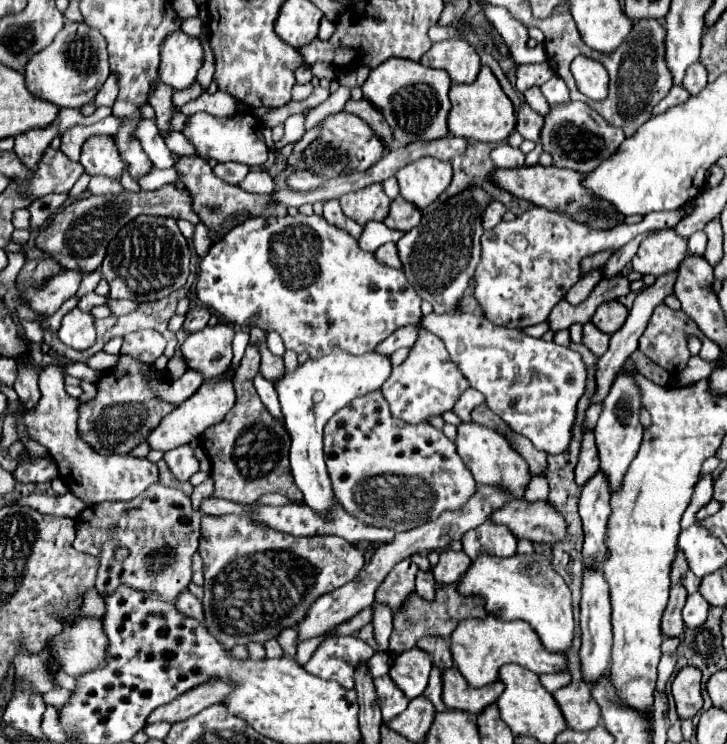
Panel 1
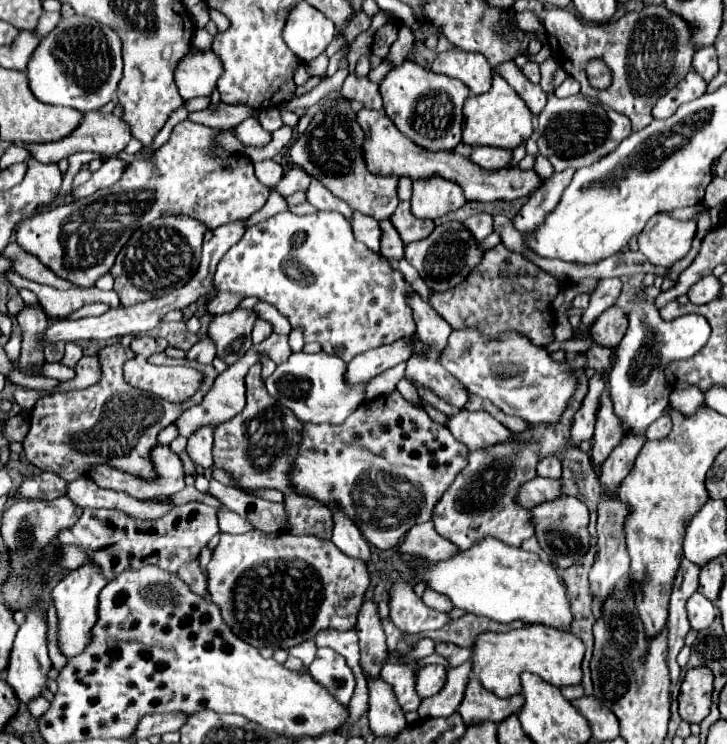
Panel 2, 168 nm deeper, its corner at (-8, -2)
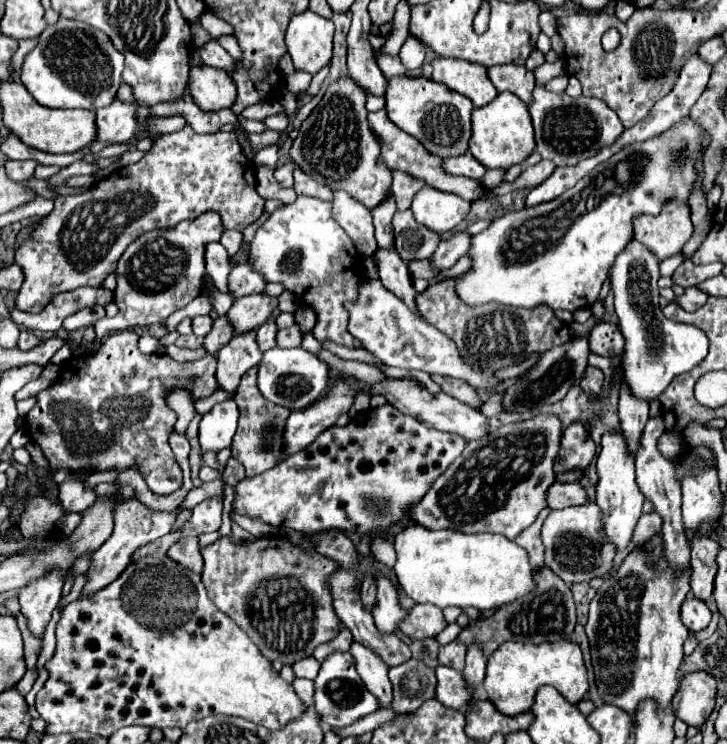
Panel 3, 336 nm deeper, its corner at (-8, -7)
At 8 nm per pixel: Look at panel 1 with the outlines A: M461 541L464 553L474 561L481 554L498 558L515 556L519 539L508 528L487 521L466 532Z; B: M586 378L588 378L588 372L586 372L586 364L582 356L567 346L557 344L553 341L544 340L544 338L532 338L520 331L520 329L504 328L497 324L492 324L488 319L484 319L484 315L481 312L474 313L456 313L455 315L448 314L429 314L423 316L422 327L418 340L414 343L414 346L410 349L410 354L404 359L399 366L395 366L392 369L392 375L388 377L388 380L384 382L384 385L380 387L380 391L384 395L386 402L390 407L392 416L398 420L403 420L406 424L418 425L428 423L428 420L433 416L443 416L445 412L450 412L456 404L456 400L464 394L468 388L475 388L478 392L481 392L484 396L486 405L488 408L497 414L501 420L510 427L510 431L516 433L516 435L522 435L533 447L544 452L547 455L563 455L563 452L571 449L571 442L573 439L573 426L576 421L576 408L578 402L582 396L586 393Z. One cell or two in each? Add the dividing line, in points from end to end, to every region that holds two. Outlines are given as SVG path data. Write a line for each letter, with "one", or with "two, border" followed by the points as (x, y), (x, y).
A: one
B: two, border (422, 327), (437, 335), (443, 341), (451, 359), (471, 386)

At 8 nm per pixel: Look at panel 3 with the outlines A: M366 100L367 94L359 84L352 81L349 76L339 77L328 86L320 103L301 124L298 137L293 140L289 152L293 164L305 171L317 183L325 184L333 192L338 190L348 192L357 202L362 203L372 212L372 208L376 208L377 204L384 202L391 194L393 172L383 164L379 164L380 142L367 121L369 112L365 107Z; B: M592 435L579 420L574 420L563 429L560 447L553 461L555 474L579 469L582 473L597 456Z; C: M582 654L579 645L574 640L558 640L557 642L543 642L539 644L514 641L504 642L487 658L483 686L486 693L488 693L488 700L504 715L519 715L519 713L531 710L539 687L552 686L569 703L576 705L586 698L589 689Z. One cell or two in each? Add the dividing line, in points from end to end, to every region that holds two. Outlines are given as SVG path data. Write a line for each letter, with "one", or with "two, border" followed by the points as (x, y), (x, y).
A: one
B: one
C: one

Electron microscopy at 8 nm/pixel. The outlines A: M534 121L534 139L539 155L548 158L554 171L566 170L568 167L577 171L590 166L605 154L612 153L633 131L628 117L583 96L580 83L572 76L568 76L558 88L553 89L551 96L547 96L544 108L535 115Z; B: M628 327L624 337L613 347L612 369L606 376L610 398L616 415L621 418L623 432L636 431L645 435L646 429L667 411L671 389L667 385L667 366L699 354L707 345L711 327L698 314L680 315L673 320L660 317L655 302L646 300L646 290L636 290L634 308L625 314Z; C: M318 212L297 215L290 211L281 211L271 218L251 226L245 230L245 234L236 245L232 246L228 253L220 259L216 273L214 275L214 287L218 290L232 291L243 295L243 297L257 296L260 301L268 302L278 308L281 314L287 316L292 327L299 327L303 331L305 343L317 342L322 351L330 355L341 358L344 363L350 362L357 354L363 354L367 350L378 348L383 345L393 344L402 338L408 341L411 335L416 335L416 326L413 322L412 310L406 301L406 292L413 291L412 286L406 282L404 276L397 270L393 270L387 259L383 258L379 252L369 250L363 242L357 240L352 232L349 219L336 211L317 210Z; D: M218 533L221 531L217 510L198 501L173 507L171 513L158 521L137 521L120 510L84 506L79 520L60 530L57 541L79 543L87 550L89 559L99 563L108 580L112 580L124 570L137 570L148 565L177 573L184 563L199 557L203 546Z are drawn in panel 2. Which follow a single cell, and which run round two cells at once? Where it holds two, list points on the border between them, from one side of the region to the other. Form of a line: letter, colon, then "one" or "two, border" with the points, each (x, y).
A: two, border (552, 93), (560, 97), (580, 93)
B: one
C: one
D: one

